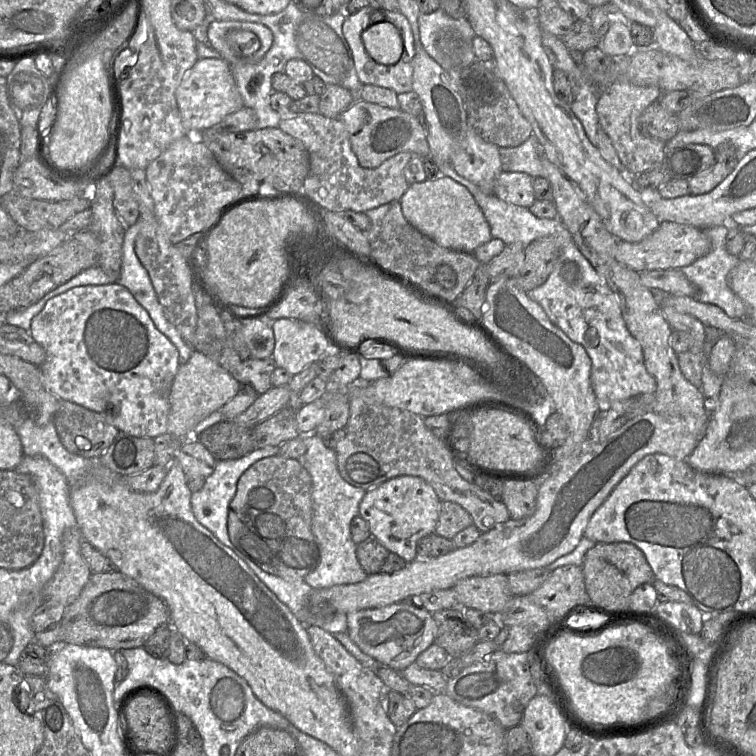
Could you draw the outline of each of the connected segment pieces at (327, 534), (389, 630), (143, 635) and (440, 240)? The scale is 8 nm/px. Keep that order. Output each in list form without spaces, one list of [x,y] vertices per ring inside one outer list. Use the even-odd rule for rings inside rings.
[[[316,433],[300,434],[306,445],[306,452],[297,460],[308,471],[312,480],[311,531],[320,550],[318,566],[304,577],[313,589],[323,589],[341,584],[355,584],[365,580],[368,574],[361,567],[355,544],[350,534],[350,523],[359,514],[359,505],[366,490],[346,482],[339,474],[334,449],[326,446]]]
[[[405,602],[350,612],[346,619],[346,633],[361,651],[381,666],[398,672],[413,664],[419,654],[434,644],[437,634],[432,613]]]
[[[118,570],[92,573],[80,595],[67,606],[60,624],[63,642],[116,652],[143,647],[160,626],[169,622],[170,612],[166,603]]]
[[[450,177],[410,184],[399,202],[405,219],[441,247],[472,253],[492,239],[489,224],[472,194]]]

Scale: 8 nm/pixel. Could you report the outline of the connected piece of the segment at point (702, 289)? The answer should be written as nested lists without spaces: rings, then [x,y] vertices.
[[[729,223],[708,227],[704,230],[711,240],[711,249],[704,256],[696,259],[691,264],[681,268],[687,279],[696,287],[694,298],[699,302],[710,303],[721,308],[729,317],[745,318],[747,308],[744,302],[729,287],[727,277],[730,271],[738,264],[739,257],[730,254],[725,246]]]

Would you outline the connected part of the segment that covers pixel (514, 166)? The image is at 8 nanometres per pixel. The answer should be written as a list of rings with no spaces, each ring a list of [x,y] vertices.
[[[532,134],[526,141],[516,147],[500,147],[502,170],[523,172],[532,178],[546,177],[541,162],[541,147]]]

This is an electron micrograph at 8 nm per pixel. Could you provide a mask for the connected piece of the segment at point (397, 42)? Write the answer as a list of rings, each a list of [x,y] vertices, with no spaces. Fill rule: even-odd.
[[[387,21],[370,24],[362,32],[362,41],[369,56],[379,64],[393,65],[402,56],[402,37],[398,29]]]

